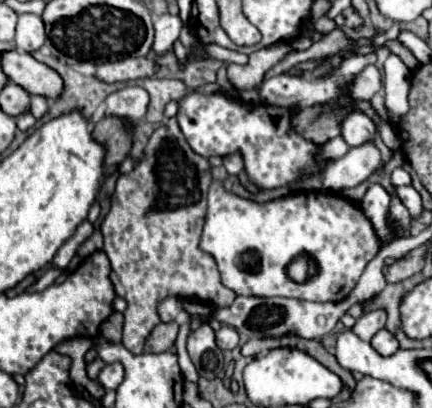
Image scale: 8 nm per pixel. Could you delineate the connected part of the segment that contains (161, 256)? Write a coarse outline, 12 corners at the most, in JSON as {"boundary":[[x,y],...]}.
{"boundary":[[175,119],[101,223],[123,345],[167,295],[229,307],[201,251],[211,165]]}

